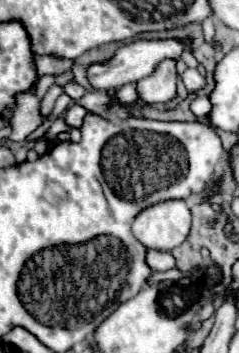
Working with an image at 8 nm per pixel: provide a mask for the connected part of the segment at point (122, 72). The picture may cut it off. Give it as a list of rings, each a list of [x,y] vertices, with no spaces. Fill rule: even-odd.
[[[167,39],[167,41],[133,41],[127,45],[121,45],[111,59],[103,61],[103,63],[91,63],[87,67],[87,79],[93,85],[93,89],[97,91],[111,91],[111,89],[119,89],[131,81],[139,81],[147,75],[151,75],[157,67],[157,63],[161,63],[163,59],[179,59],[181,53],[189,49],[189,43],[185,41],[175,41],[175,39]]]

